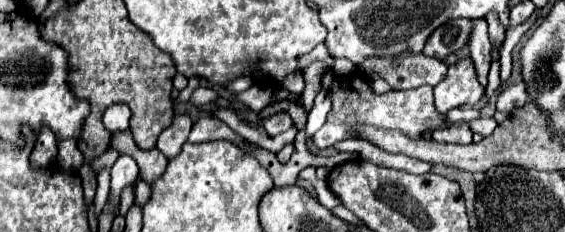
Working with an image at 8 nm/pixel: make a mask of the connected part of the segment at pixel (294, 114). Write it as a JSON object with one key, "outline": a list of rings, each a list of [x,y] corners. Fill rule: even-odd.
{"outline":[[[277,102],[277,104],[271,104],[267,106],[263,112],[261,112],[261,118],[267,118],[269,114],[275,114],[275,112],[281,112],[281,110],[287,110],[295,122],[295,126],[301,130],[301,126],[305,126],[305,120],[307,120],[307,114],[305,114],[305,108],[303,106],[297,106],[295,102]]]}

